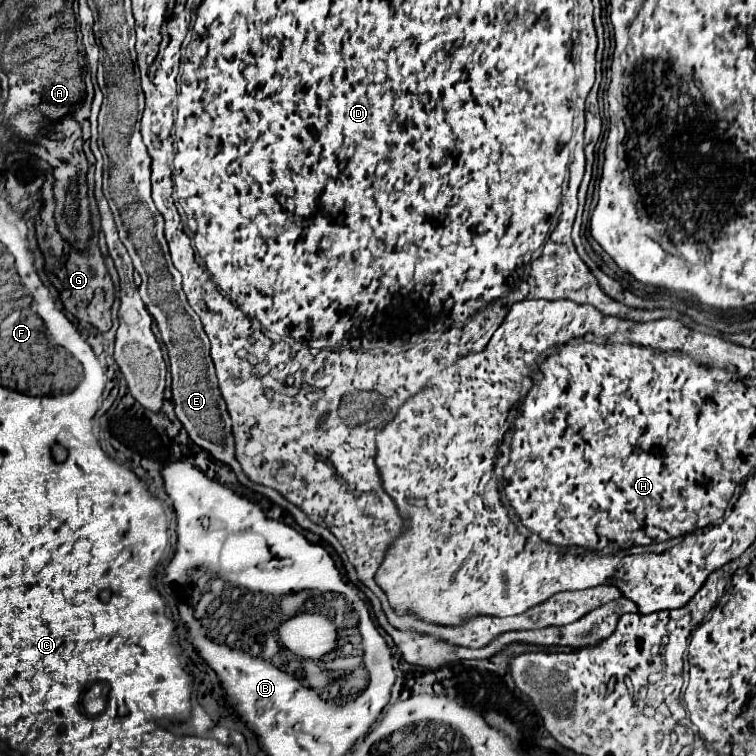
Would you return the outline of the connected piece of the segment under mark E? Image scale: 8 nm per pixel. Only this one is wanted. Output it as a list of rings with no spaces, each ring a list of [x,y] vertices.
[[[137,173],[131,175],[131,183],[115,183],[107,177],[103,183],[103,193],[109,201],[109,207],[115,215],[115,223],[119,229],[119,239],[127,247],[135,271],[141,275],[143,283],[139,287],[141,299],[155,319],[161,339],[167,345],[169,353],[169,369],[171,369],[171,393],[173,393],[173,403],[175,403],[175,415],[187,429],[189,439],[199,445],[201,449],[209,451],[217,461],[229,465],[237,479],[247,485],[249,489],[263,493],[269,497],[273,503],[279,503],[283,497],[275,493],[273,489],[267,489],[263,485],[251,485],[251,481],[245,477],[241,471],[235,451],[233,451],[233,435],[231,435],[231,419],[225,409],[225,401],[221,399],[221,393],[217,389],[217,377],[215,377],[215,367],[209,355],[209,339],[203,331],[203,325],[197,317],[197,313],[189,307],[187,297],[181,289],[181,273],[173,267],[171,257],[169,257],[169,247],[163,235],[163,217],[155,209],[153,199],[151,199],[151,185],[149,185],[149,175],[147,173]]]

